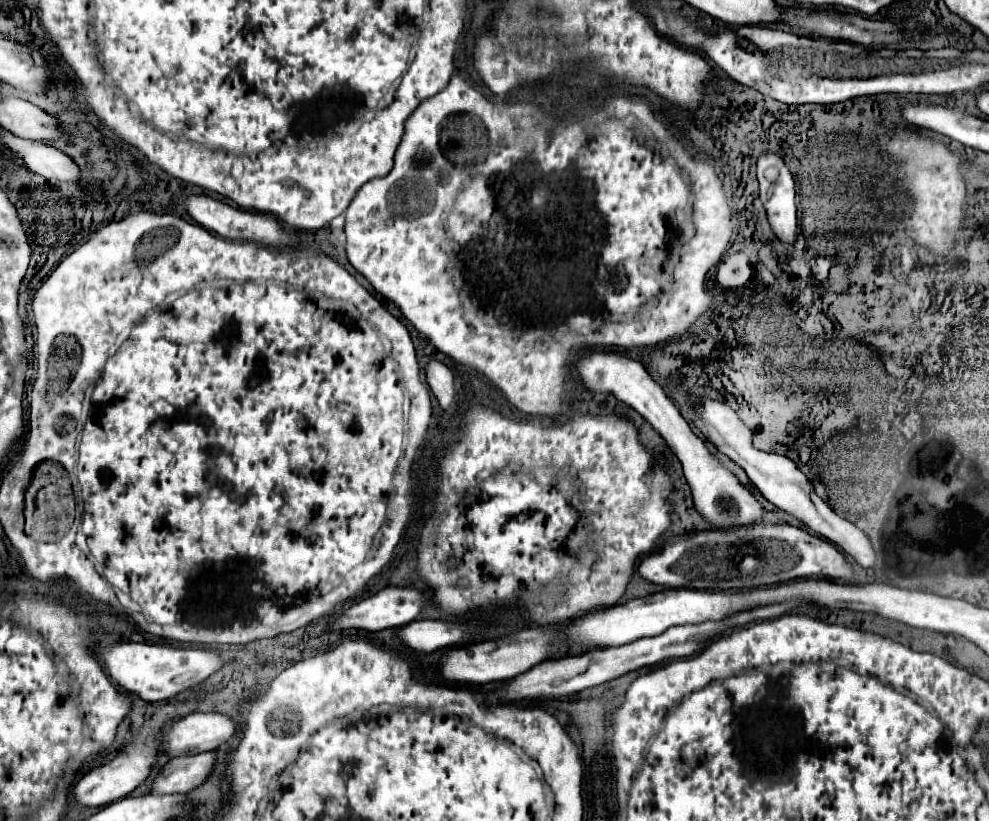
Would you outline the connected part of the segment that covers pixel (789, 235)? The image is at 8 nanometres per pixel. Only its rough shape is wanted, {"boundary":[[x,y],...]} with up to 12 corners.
{"boundary":[[773,150],[759,154],[757,180],[773,232],[797,234],[795,184]]}

